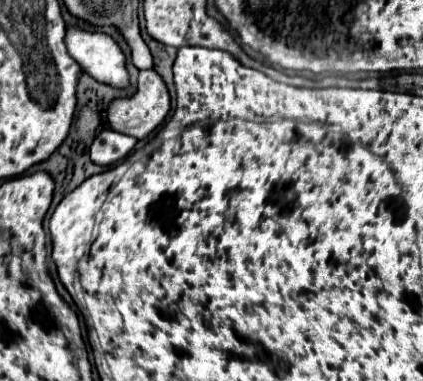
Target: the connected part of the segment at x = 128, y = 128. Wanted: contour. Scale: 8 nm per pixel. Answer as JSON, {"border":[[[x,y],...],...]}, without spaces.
{"border":[[[153,69],[149,71],[139,71],[139,85],[137,85],[137,93],[133,97],[125,97],[125,99],[115,99],[109,107],[109,125],[113,131],[131,135],[135,139],[143,139],[147,137],[153,129],[157,129],[167,113],[171,109],[171,101],[169,101],[169,91],[163,83],[163,79],[159,77],[159,73],[155,73]]]}

